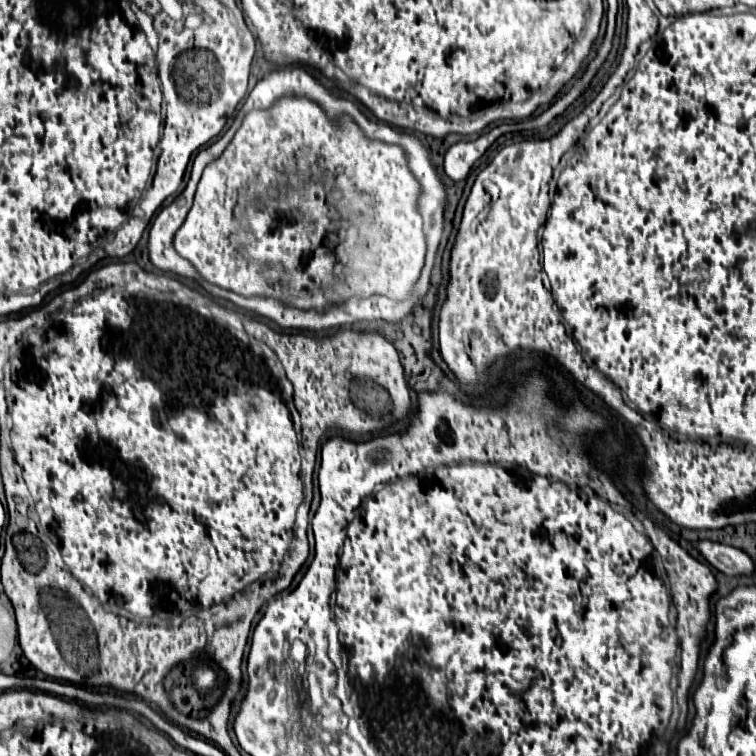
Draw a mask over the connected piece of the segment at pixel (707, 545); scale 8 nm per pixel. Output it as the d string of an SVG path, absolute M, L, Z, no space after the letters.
M696 541L694 547L704 555L704 559L716 567L718 571L722 571L724 575L750 575L754 571L754 563L752 559L730 545L722 545L722 543L714 543L714 541Z

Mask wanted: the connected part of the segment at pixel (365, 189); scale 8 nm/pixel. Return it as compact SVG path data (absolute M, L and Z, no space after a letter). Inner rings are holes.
M284 95L284 97L276 99L274 105L268 107L266 111L250 111L244 117L242 127L236 131L230 145L226 147L226 151L204 169L188 217L182 223L180 231L176 231L176 235L174 235L176 253L182 255L184 259L188 259L194 265L194 269L198 269L202 279L206 279L208 283L214 283L222 289L230 289L244 297L250 297L250 295L272 297L272 299L278 299L280 303L284 303L286 307L296 307L302 311L306 311L306 309L322 311L326 305L338 305L338 303L348 301L350 297L366 299L372 295L384 295L394 301L408 299L414 291L414 285L420 279L420 273L424 267L424 257L426 257L424 219L418 211L418 199L420 199L422 191L419 182L408 167L407 157L402 147L376 140L372 143L369 139L359 139L362 136L361 133L362 129L354 123L352 117L340 115L336 121L332 121L332 119L328 119L326 111L316 101L312 101L308 97L298 97L298 95ZM306 145L320 145L318 151L330 151L330 159L322 159L322 163L326 163L326 171L318 171L318 167L314 167L314 159L310 159L310 155L314 155L314 151L310 151L310 147L306 147ZM268 269L278 269L280 275L266 275L264 271L268 271Z

